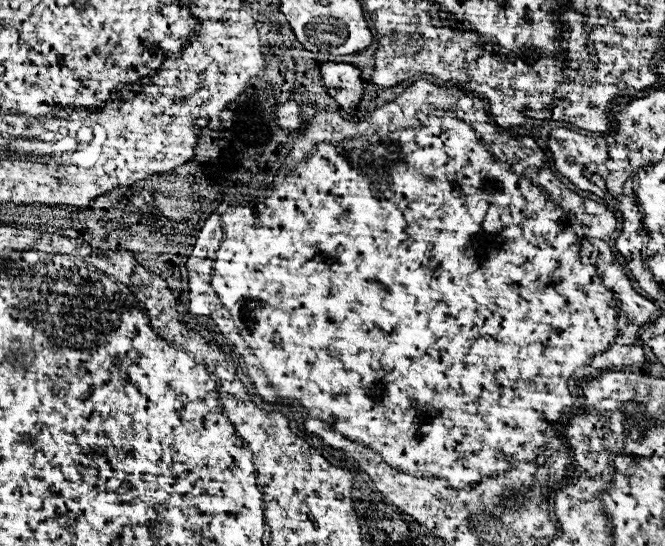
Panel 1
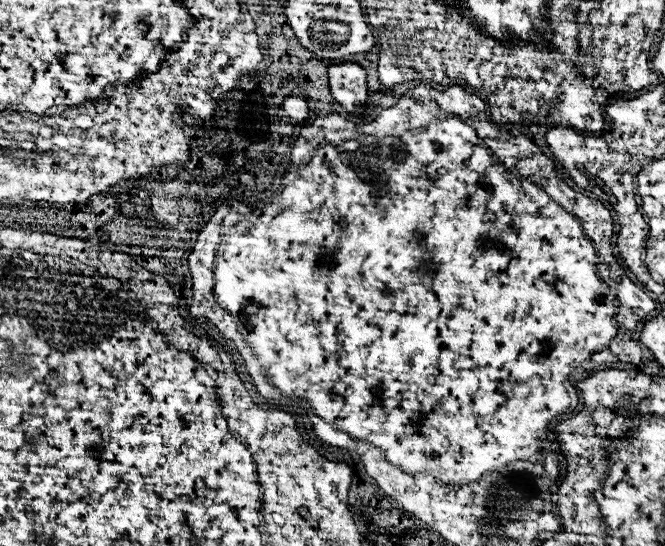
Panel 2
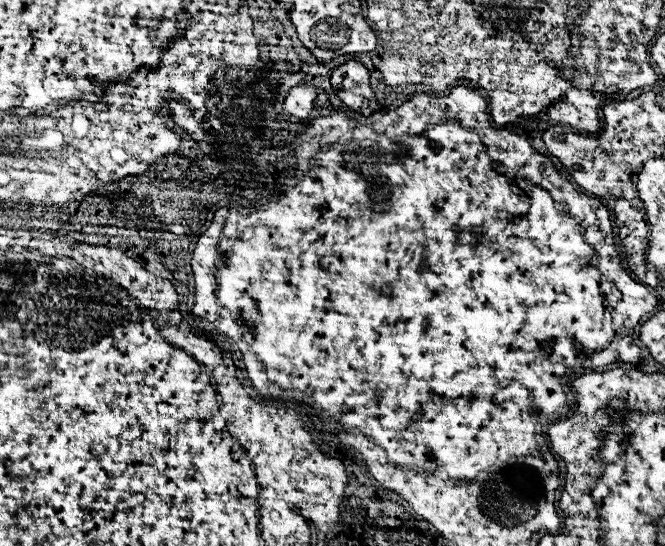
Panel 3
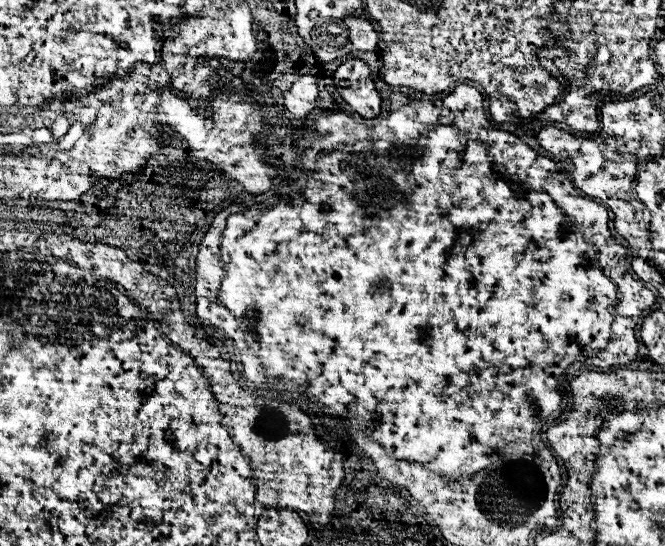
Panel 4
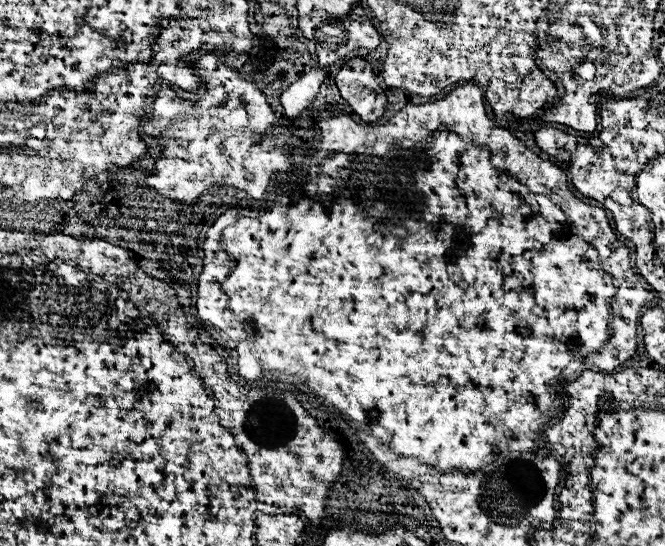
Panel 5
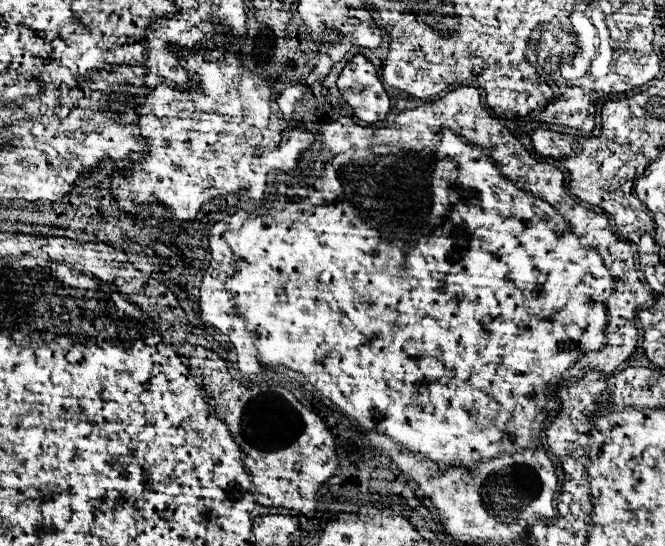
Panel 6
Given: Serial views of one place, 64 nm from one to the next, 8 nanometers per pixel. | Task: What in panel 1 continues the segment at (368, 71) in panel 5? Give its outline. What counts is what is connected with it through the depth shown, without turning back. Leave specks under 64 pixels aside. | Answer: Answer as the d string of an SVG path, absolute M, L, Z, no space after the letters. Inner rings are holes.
M324 62L322 64L322 82L328 88L330 96L338 102L338 106L354 114L364 88L362 88L362 70L352 66L352 64L334 64L334 62Z

